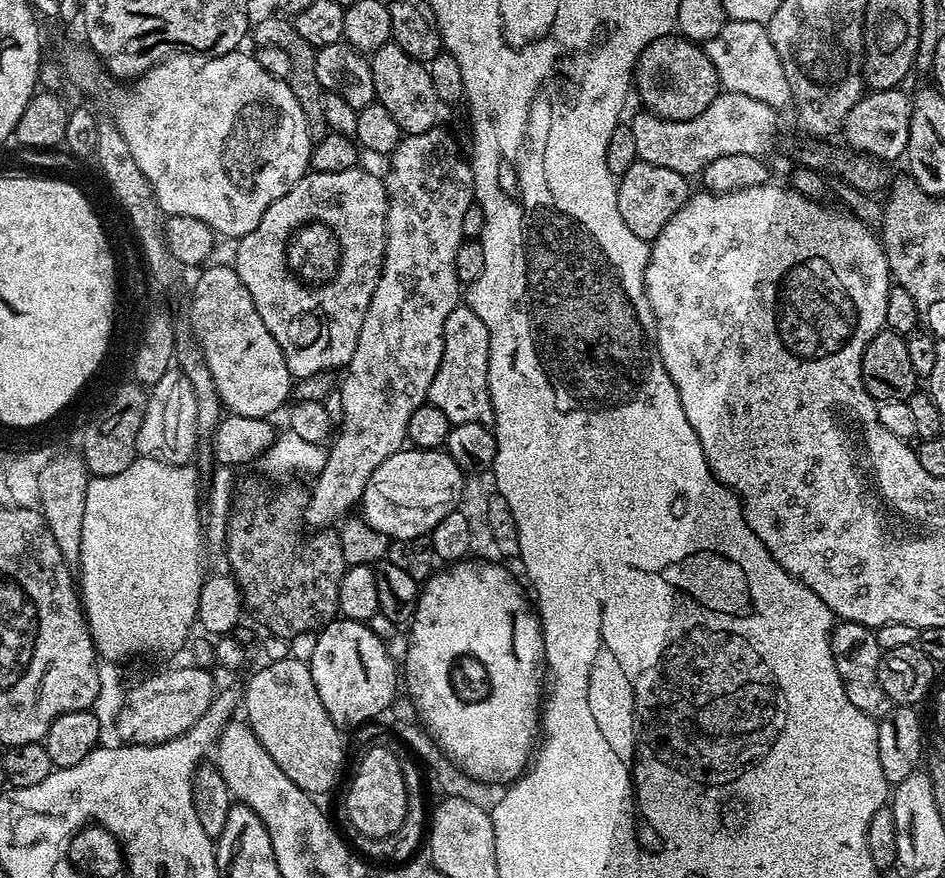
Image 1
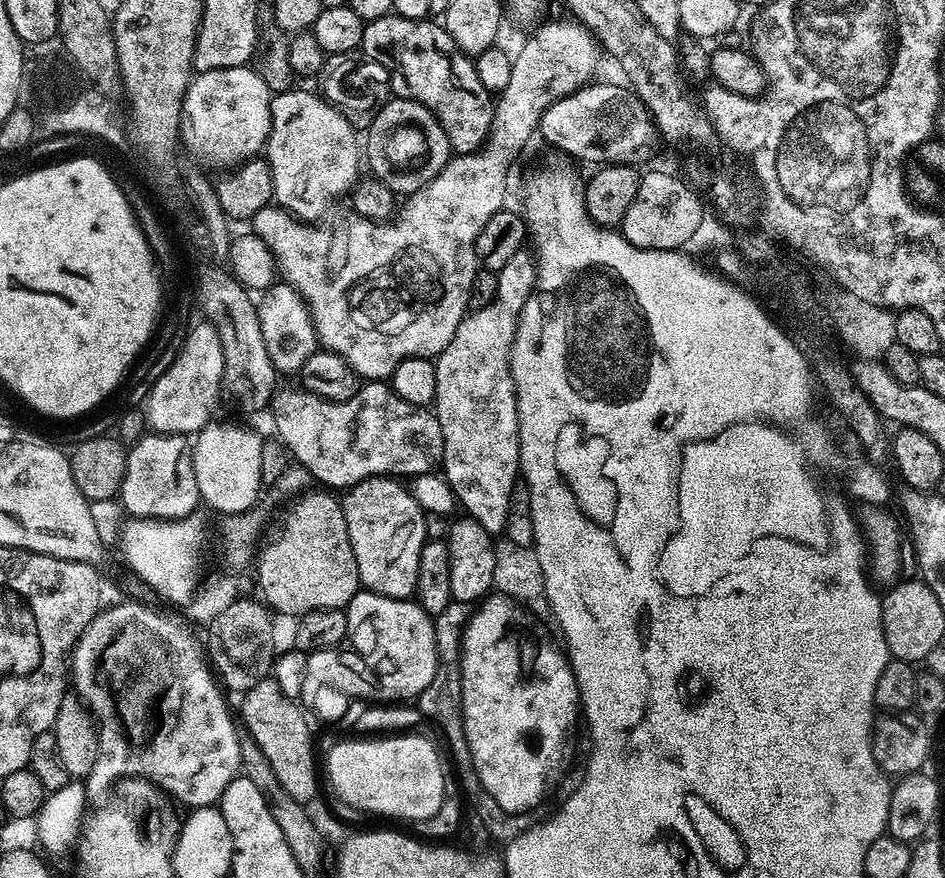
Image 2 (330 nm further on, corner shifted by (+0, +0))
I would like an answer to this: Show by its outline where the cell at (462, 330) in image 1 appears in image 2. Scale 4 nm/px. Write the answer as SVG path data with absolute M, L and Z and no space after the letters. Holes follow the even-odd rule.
M526 250L518 251L510 258L510 262L496 273L496 277L498 290L490 306L482 306L482 310L469 311L458 330L454 330L450 346L446 346L446 350L442 350L434 360L438 374L434 411L438 418L438 426L442 426L444 439L442 475L452 487L452 495L456 497L459 507L464 507L468 511L465 513L471 519L477 520L482 530L486 530L494 538L499 537L506 526L510 494L520 476L516 387L508 370L508 359L512 353L516 323L522 306L536 286L536 263L533 255Z

